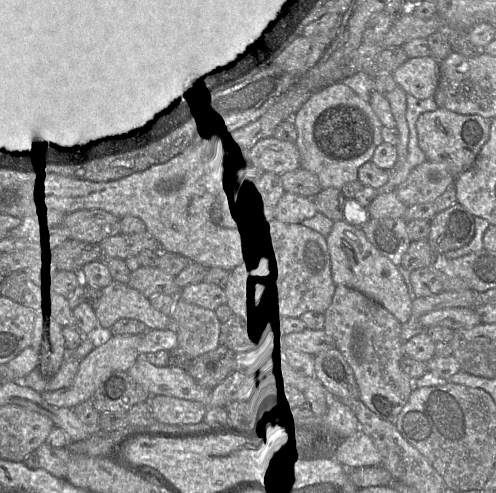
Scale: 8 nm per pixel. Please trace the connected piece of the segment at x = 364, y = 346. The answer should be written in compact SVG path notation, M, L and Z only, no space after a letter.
M336 285L331 305L325 312L325 332L336 342L353 370L359 388L359 399L378 417L395 423L414 388L413 380L403 372L400 361L404 357L401 340L402 324L381 304L364 293L343 285Z

